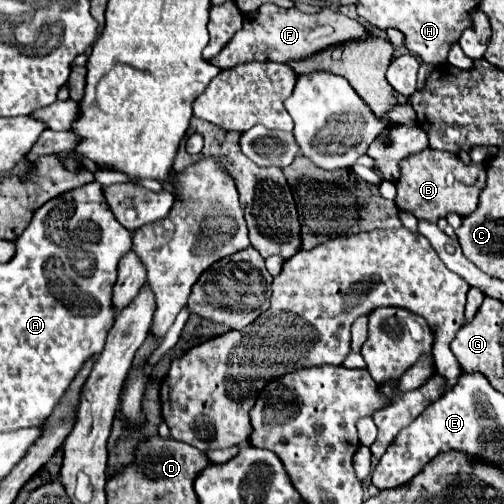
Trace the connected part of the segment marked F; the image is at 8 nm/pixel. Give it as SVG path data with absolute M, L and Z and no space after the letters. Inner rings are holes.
M263 4L255 12L245 14L243 28L235 32L235 36L225 44L225 48L209 62L217 68L233 68L235 64L243 64L247 60L289 62L307 58L313 52L343 44L347 40L361 40L365 36L369 36L367 28L363 28L357 20L347 18L341 12L333 12L331 8L321 8L319 12L309 14L301 12L299 8L279 8L275 4Z

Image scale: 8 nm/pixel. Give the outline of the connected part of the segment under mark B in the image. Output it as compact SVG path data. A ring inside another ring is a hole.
M427 148L403 160L401 172L403 176L397 184L395 204L405 212L411 212L417 220L427 220L433 224L445 218L449 212L467 216L467 212L471 212L479 202L479 188L483 188L485 184L485 164L475 164L475 162L465 164L457 154L441 152L433 148Z

